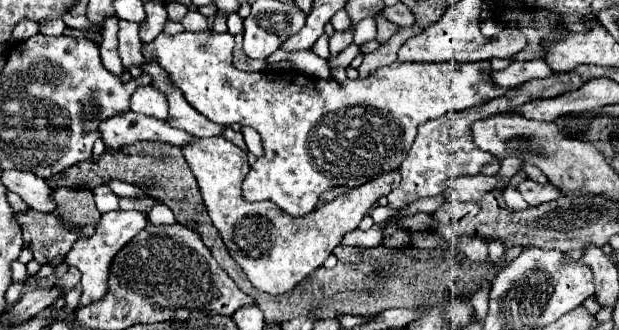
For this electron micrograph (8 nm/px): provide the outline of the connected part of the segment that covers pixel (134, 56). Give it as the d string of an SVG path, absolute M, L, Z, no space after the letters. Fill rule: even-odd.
M119 20L119 56L123 62L123 68L129 70L131 66L141 68L143 54L141 54L141 38L139 38L139 26L127 20Z

